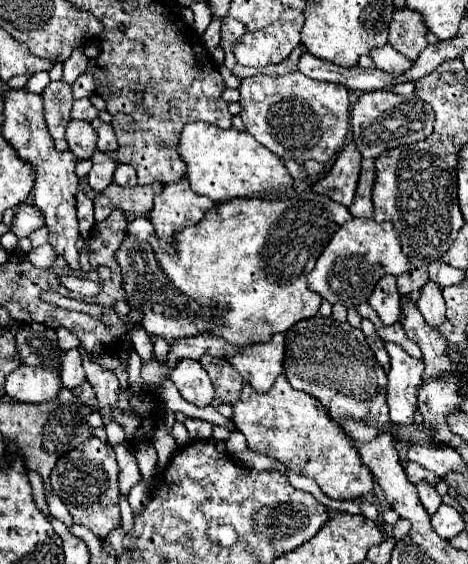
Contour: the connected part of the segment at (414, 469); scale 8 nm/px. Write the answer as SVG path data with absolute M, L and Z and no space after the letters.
M408 461L406 463L406 475L408 475L408 479L410 479L410 483L418 483L418 481L428 481L428 483L432 483L432 485L436 485L440 479L436 477L436 475L432 475L430 471L426 471L424 467L420 467L418 463L412 463L412 461Z

